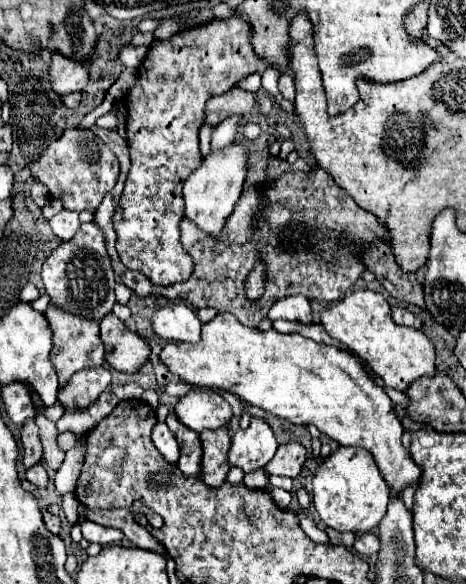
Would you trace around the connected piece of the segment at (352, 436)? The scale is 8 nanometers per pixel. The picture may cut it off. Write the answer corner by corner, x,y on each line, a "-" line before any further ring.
224,312
202,326
200,342
166,344
160,352
160,362
180,382
232,392
242,402
292,424
314,424
340,446
366,448
374,456
392,494
400,494
404,486
420,480
420,466
400,442
402,424
392,400
352,352
318,344
300,334
280,334
274,328
268,332
248,328
236,316

